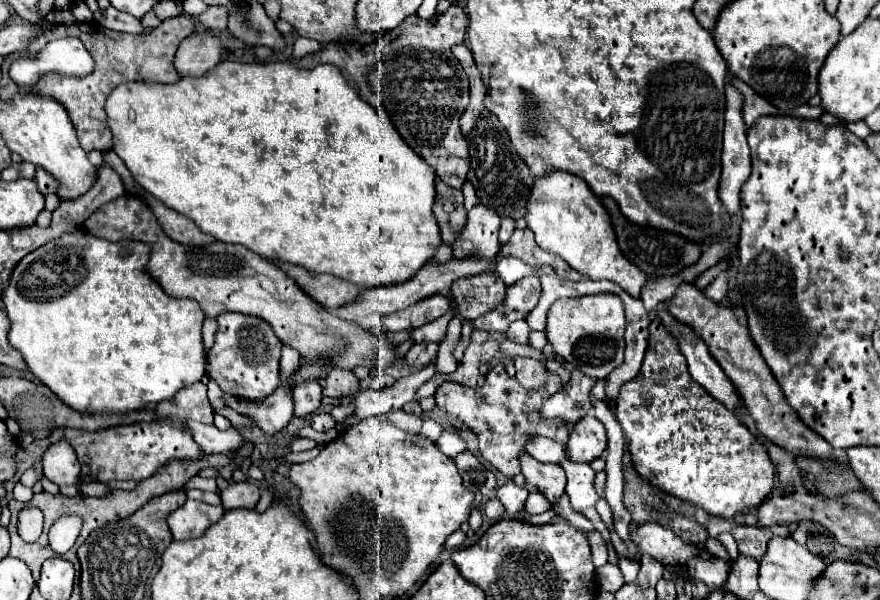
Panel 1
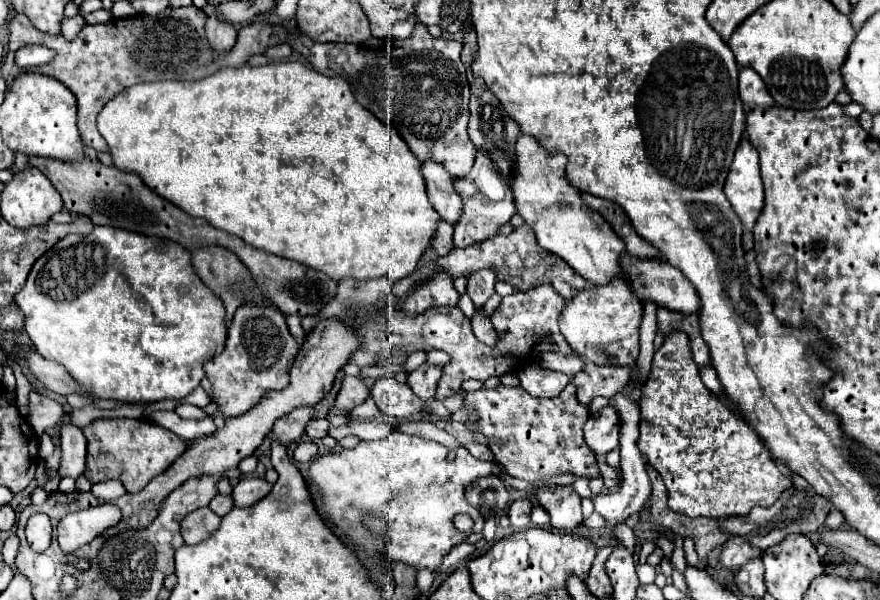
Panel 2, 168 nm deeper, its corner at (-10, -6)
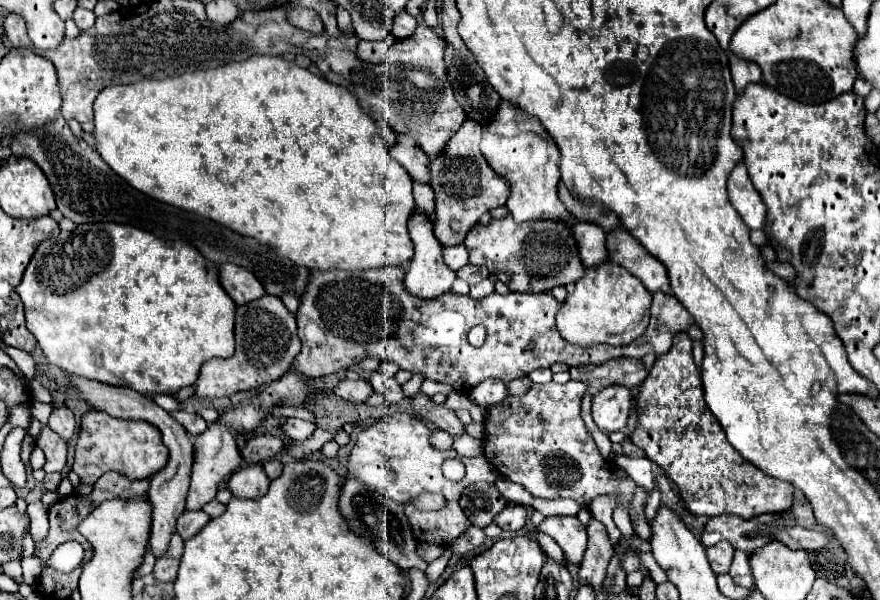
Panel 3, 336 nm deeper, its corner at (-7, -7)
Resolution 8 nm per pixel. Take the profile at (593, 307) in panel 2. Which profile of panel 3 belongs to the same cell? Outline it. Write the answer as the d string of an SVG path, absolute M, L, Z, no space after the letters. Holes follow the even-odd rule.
M601 262L585 270L585 276L577 280L575 290L567 296L557 312L557 328L565 340L577 346L593 346L599 342L611 346L625 346L641 336L649 324L651 294L631 272L619 268L619 264Z

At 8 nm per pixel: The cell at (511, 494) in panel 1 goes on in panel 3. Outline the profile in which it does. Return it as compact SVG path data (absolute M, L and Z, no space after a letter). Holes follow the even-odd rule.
M507 504L503 508L503 512L499 512L495 516L495 524L501 530L509 530L509 532L521 530L525 526L525 520L527 520L527 510L519 504Z

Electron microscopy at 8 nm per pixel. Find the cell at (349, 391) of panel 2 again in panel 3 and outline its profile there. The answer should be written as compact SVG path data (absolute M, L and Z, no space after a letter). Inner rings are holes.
M359 378L359 380L343 380L335 386L335 394L347 402L365 402L371 394L373 388L367 380Z

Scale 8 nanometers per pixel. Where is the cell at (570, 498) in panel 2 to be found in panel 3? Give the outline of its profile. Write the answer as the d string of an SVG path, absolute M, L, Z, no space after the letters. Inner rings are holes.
M547 518L539 524L539 530L549 534L561 546L567 564L581 564L587 546L587 534L585 526L577 518Z

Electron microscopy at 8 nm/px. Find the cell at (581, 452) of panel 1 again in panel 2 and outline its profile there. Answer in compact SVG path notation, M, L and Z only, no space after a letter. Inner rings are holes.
M608 405L590 415L584 425L584 441L598 457L618 447L618 415L614 407Z

